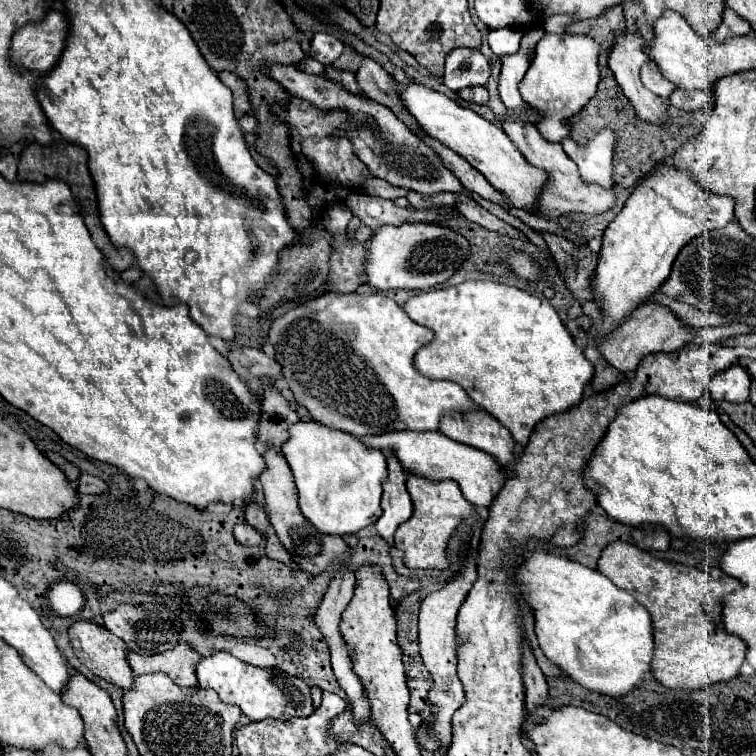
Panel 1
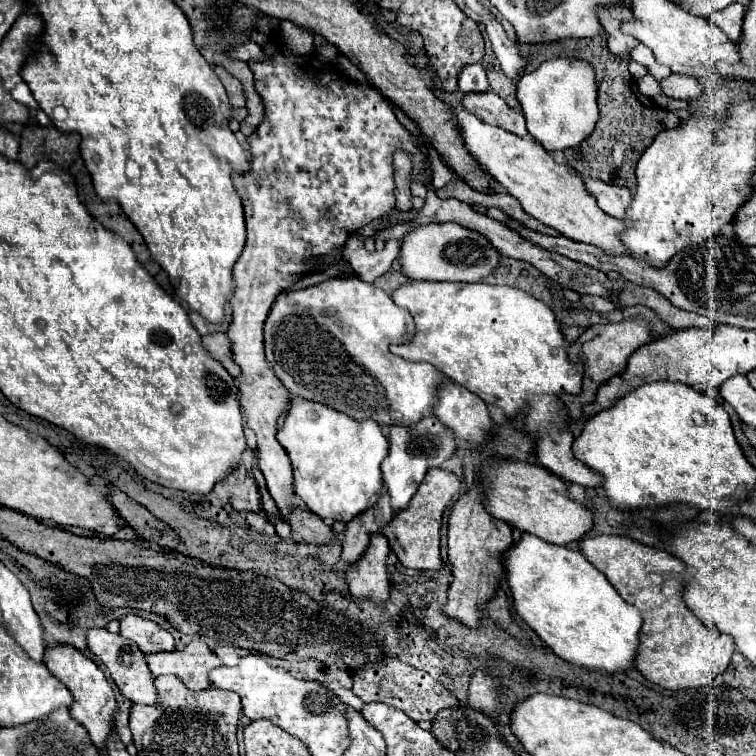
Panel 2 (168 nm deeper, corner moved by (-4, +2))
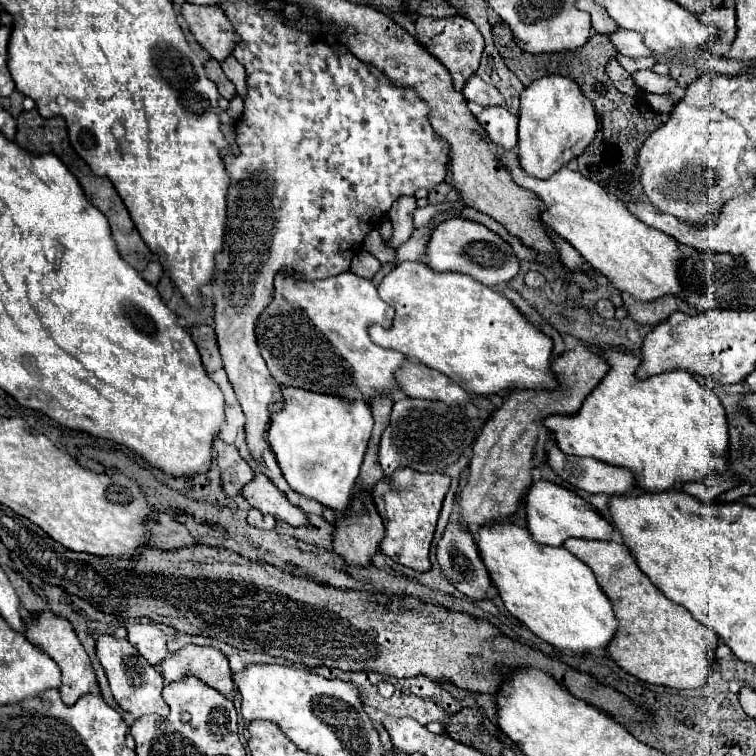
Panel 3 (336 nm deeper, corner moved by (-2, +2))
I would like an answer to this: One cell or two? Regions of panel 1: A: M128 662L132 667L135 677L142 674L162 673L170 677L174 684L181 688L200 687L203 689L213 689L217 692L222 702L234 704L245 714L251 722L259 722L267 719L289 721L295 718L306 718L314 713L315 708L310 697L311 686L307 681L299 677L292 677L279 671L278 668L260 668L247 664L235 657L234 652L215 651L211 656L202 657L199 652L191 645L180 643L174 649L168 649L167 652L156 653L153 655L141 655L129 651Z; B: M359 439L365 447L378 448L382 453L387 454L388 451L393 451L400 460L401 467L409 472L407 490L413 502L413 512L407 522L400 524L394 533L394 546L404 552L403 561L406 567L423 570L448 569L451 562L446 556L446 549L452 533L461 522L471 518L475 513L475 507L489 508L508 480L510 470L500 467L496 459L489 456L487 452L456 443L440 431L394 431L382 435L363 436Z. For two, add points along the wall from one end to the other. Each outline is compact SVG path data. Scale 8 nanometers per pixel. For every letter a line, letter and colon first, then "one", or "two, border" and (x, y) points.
A: two, border (203, 657), (195, 667), (199, 686)
B: two, border (409, 475), (454, 480), (461, 493), (475, 506)

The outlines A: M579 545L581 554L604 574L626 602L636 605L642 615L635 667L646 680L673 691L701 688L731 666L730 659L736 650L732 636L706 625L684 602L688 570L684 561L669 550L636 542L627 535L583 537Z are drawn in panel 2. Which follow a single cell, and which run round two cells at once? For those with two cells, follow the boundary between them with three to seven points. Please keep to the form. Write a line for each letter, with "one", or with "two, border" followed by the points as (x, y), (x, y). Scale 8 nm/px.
A: one

